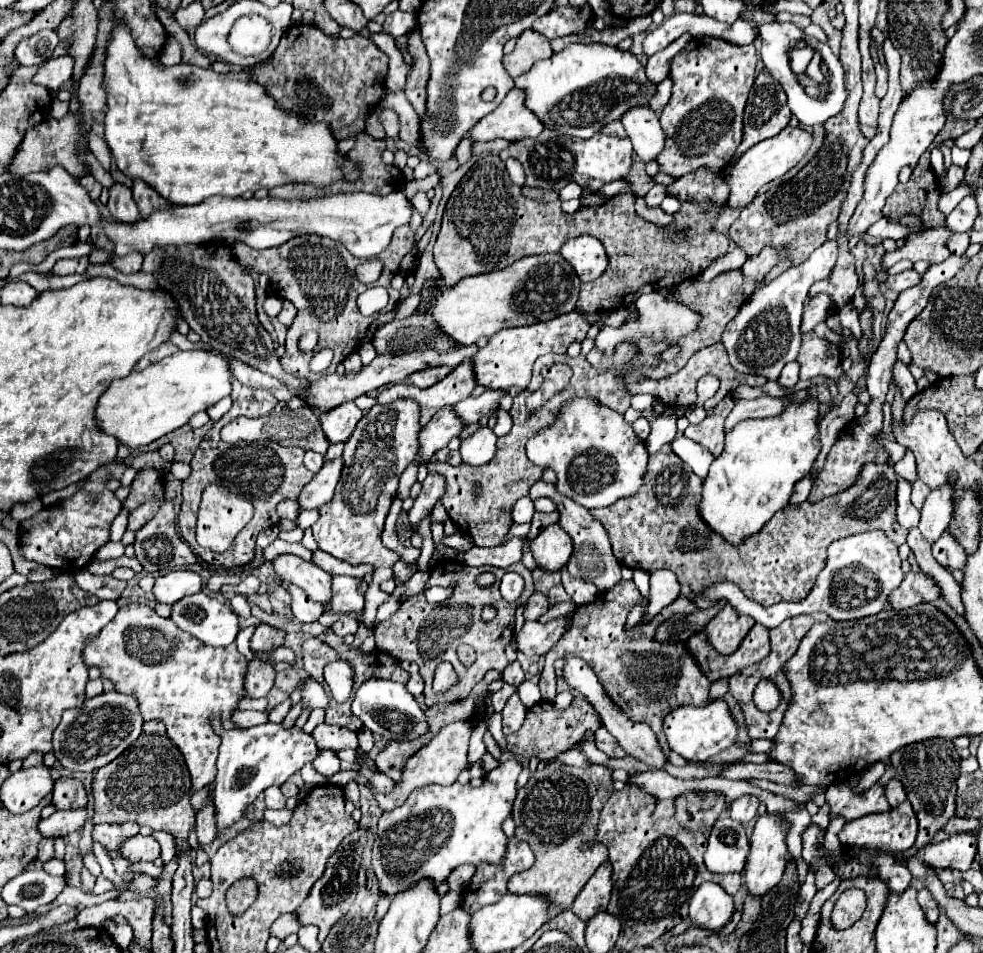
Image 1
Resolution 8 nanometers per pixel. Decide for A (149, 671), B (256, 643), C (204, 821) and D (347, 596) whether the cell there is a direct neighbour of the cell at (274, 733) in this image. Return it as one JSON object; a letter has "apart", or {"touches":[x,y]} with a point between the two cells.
{"A":{"touches":[217,755]},"B":"apart","C":{"touches":[216,817]},"D":"apart"}

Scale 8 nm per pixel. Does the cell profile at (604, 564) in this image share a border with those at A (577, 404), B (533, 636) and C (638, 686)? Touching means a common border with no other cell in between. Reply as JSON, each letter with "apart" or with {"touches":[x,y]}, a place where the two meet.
{"A":{"touches":[570,498]},"B":"apart","C":{"touches":[611,588]}}

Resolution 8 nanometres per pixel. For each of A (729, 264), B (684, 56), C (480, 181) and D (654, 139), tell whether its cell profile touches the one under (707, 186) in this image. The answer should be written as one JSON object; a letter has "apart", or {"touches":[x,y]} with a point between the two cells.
{"A":"apart","B":{"touches":[697,169]},"C":{"touches":[701,205]},"D":"apart"}

